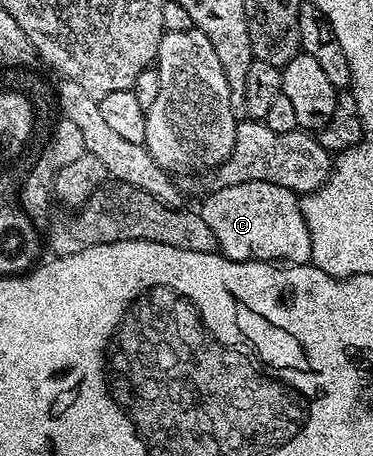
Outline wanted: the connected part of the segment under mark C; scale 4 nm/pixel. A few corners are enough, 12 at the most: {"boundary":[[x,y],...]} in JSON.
{"boundary":[[272,182],[200,207],[230,260],[309,264],[299,197]]}

